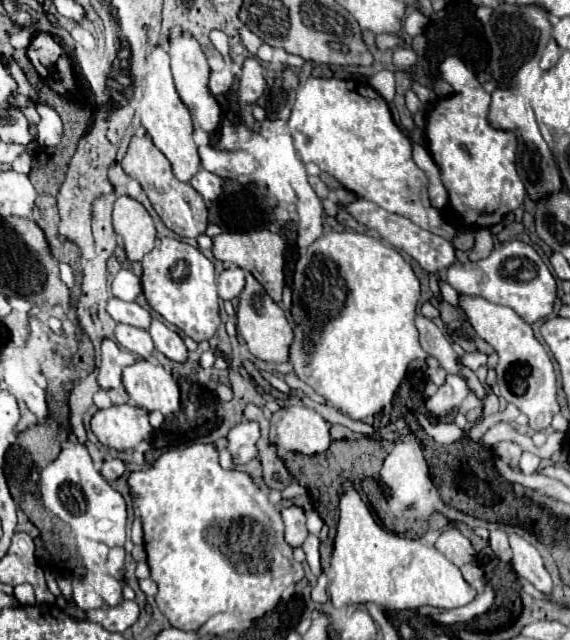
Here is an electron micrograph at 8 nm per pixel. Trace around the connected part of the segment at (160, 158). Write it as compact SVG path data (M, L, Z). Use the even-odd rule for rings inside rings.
M132 136L128 152L122 160L122 168L128 176L132 176L140 182L140 186L144 188L156 214L162 218L162 222L170 230L174 230L176 234L180 234L184 238L196 238L196 236L204 234L204 230L208 226L208 210L204 206L204 200L198 196L198 192L190 184L180 182L174 176L168 158L156 148L156 144L148 136L142 136L142 138Z

